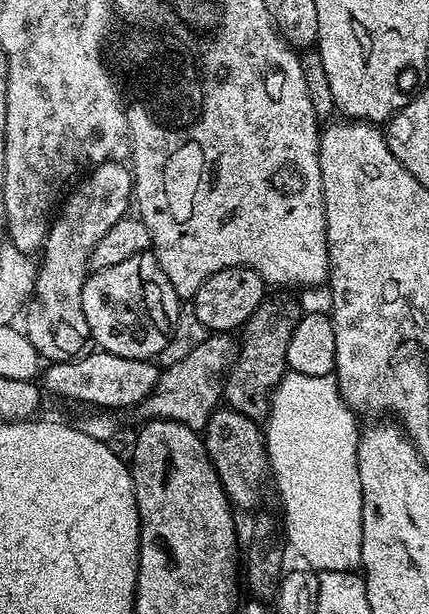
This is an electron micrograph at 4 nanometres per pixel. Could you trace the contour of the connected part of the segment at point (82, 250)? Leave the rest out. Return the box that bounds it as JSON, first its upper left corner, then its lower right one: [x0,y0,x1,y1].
[23,161,133,363]

